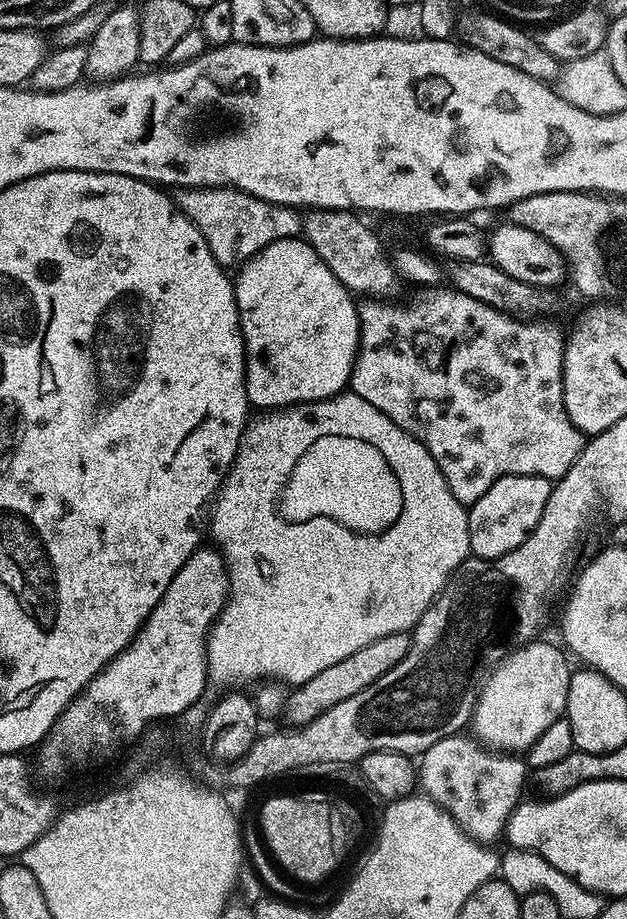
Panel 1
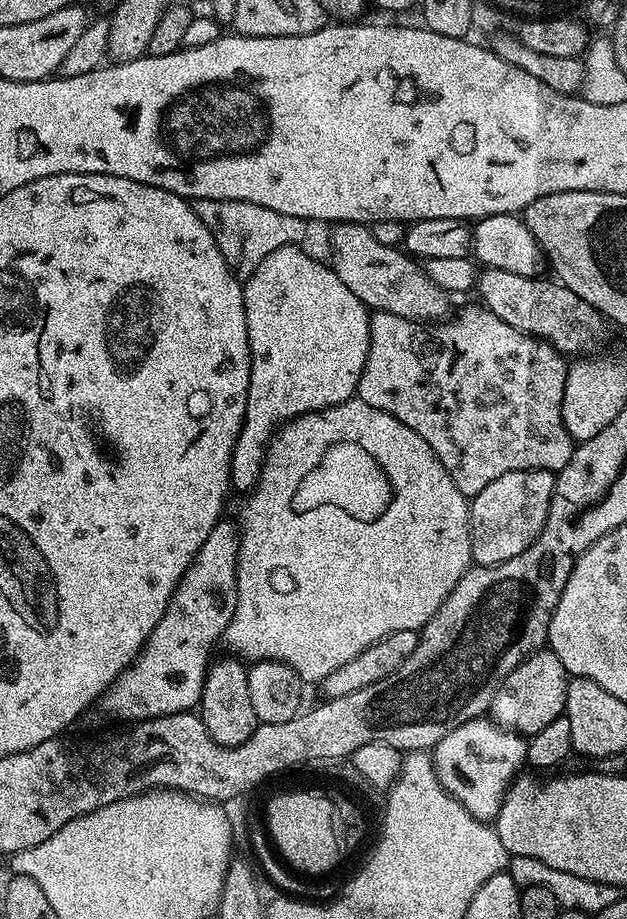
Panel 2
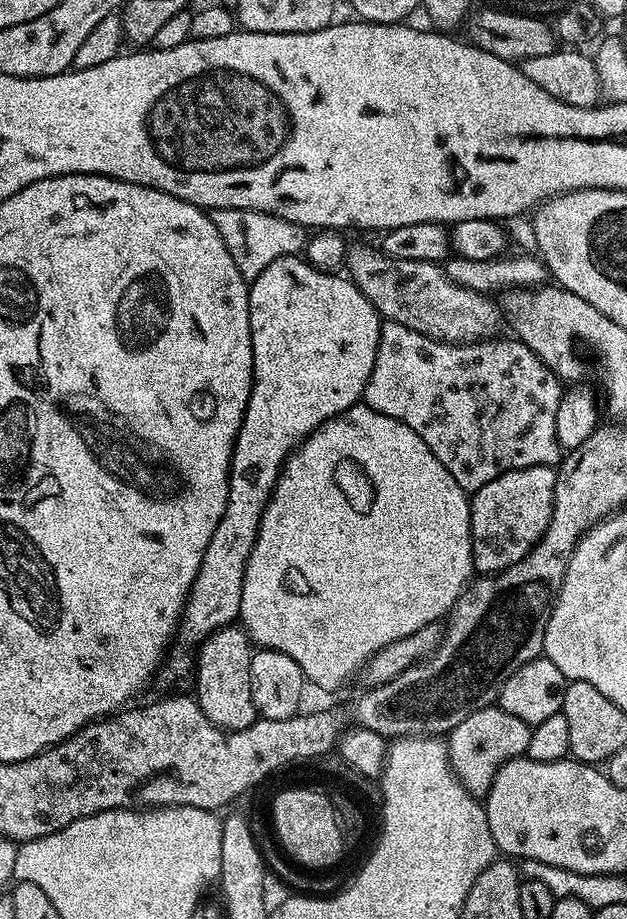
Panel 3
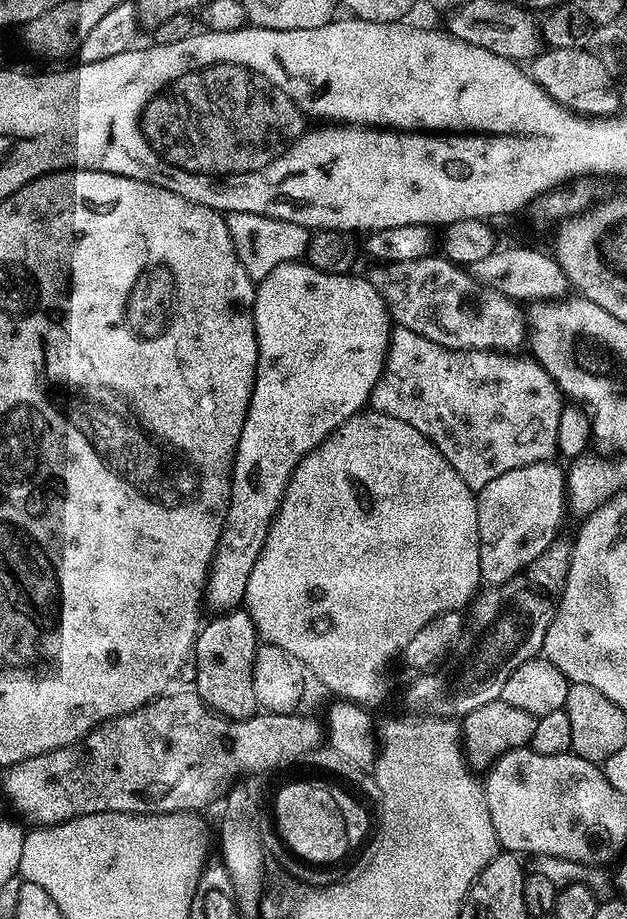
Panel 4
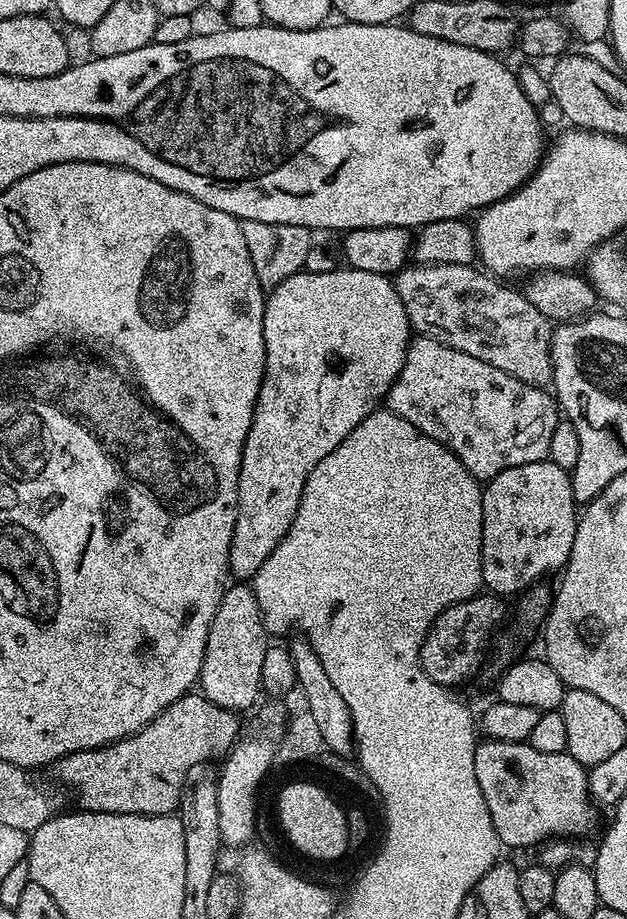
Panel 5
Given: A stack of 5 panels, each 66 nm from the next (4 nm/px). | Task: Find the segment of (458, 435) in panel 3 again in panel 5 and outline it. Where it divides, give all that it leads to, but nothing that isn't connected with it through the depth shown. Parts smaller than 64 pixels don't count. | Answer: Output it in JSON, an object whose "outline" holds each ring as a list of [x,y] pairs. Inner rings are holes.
{"outline":[[[417,335],[408,341],[404,365],[390,386],[386,408],[446,446],[481,482],[492,480],[502,470],[547,460],[550,438],[562,422],[551,391],[522,382],[482,358],[470,358],[462,350]]]}

